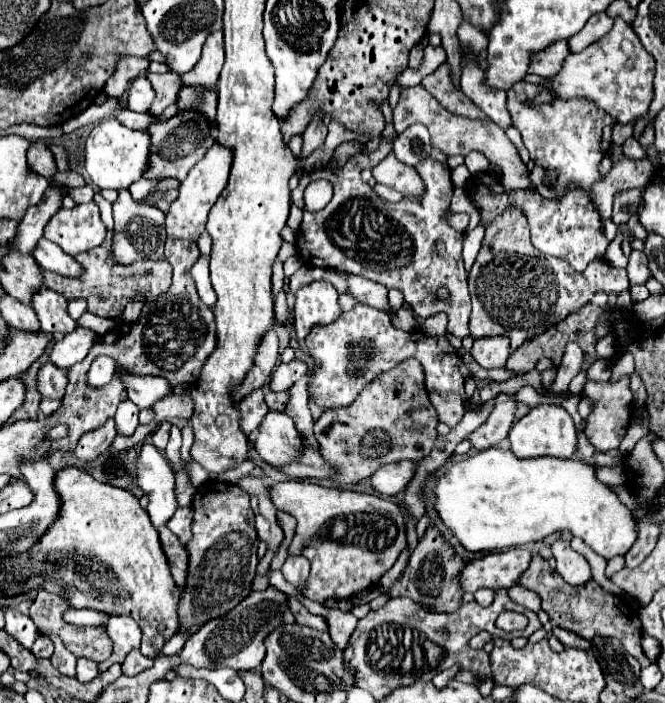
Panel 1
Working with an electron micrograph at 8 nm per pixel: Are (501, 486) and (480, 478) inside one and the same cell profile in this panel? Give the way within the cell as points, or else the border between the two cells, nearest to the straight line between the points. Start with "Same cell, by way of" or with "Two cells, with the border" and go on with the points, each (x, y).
Same cell, by way of (491, 481)

